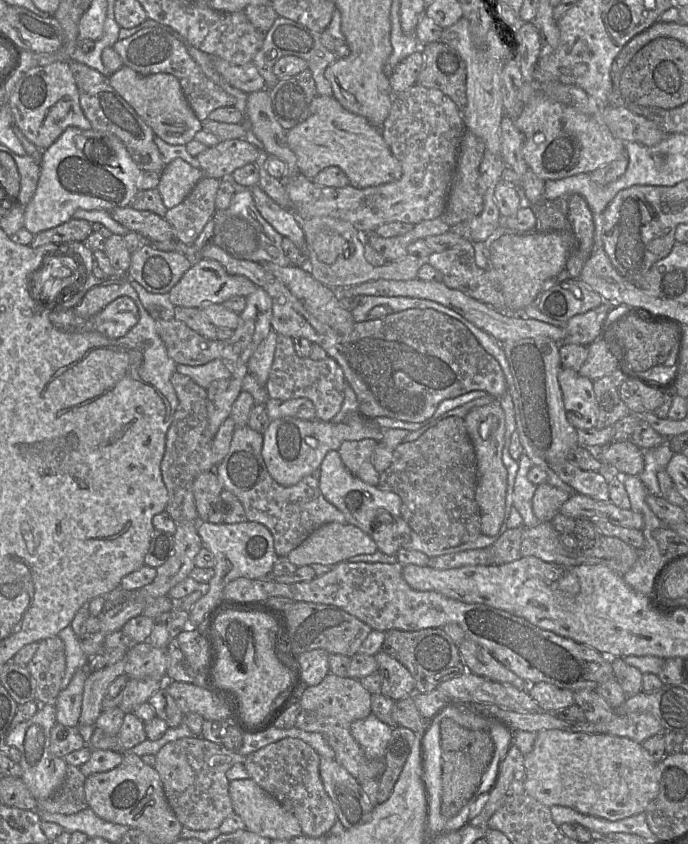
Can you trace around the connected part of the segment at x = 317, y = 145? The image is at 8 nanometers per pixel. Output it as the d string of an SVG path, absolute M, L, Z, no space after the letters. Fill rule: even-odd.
M333 95L315 96L306 119L286 133L288 146L297 157L299 174L310 180L331 166L339 167L350 185L359 189L394 182L402 175L402 166L385 142L381 129L346 110Z

